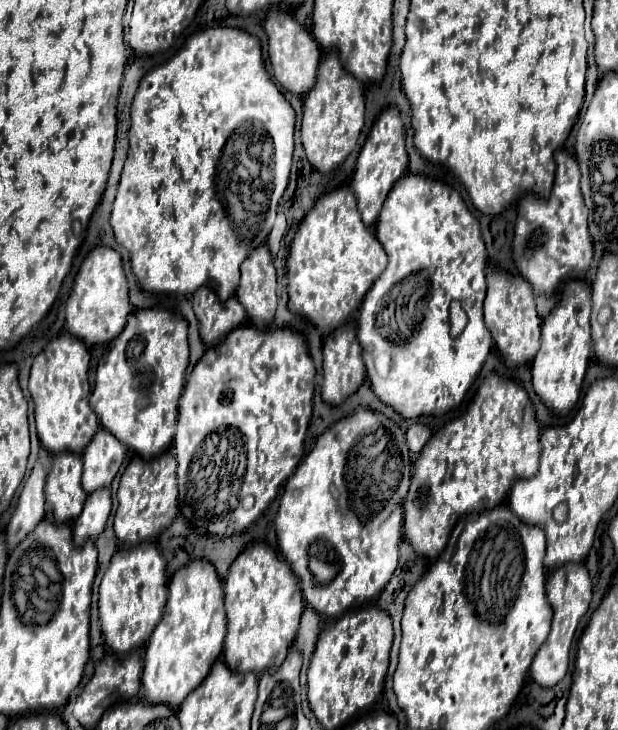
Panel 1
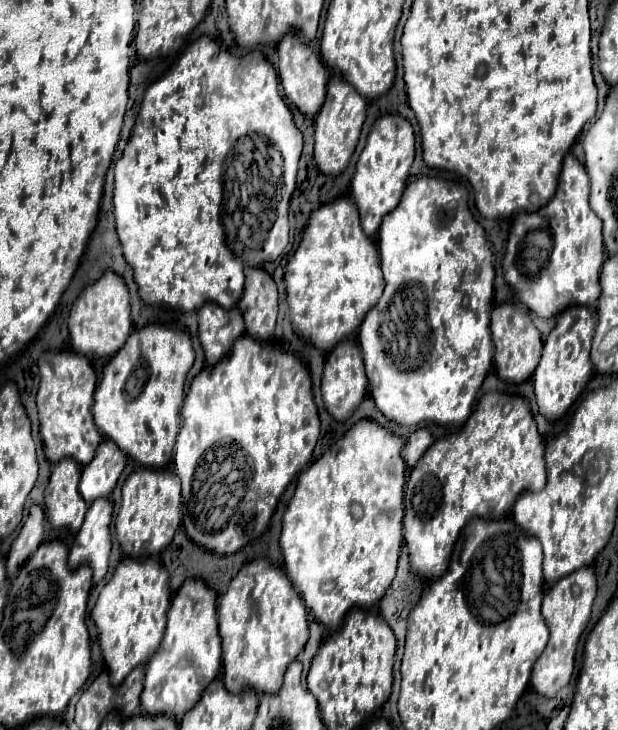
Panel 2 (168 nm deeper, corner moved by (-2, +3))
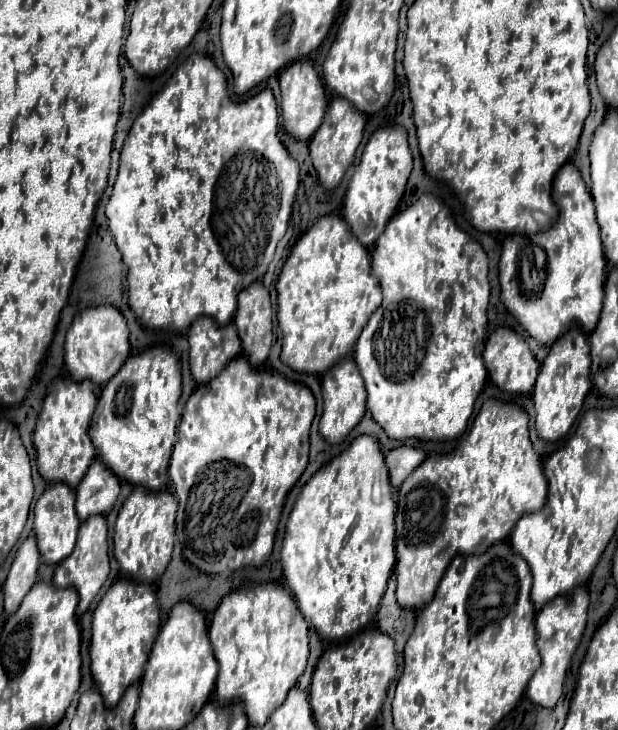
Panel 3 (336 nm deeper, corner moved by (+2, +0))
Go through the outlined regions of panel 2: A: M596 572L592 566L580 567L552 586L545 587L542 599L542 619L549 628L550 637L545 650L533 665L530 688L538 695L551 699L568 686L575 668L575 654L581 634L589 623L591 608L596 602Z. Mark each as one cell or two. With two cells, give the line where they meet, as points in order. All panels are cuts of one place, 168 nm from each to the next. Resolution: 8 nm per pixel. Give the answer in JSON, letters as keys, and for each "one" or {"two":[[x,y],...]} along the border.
{"A":"one"}

